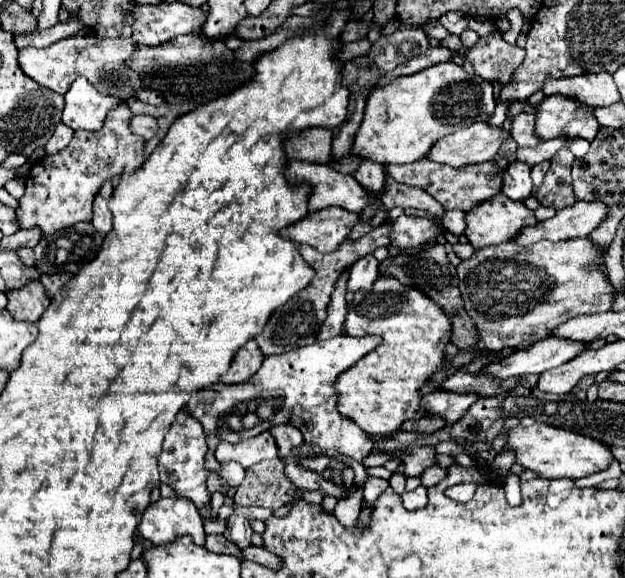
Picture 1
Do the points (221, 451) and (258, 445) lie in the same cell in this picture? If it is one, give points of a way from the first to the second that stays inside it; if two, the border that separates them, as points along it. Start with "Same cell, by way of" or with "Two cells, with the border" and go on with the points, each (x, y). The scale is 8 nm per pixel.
Same cell, by way of (230, 454)

